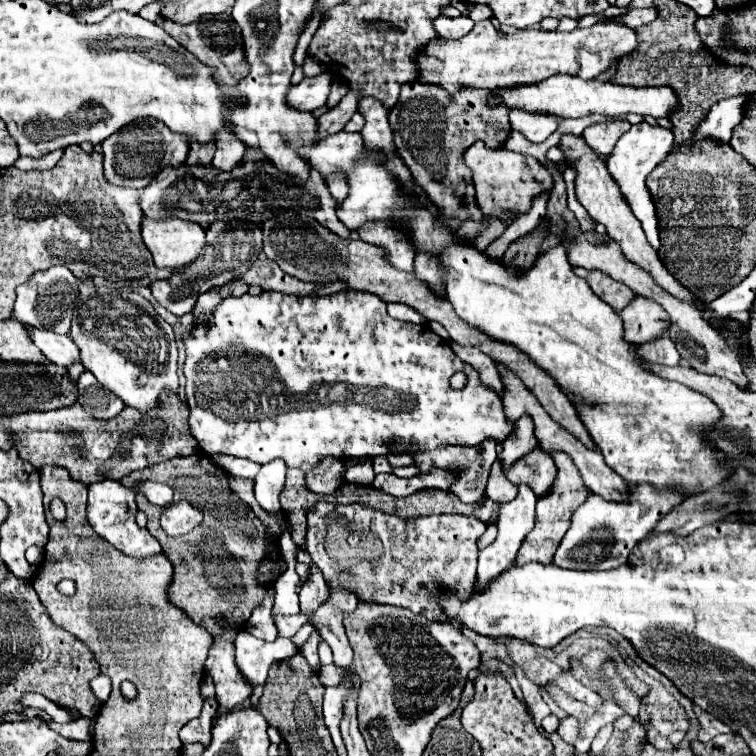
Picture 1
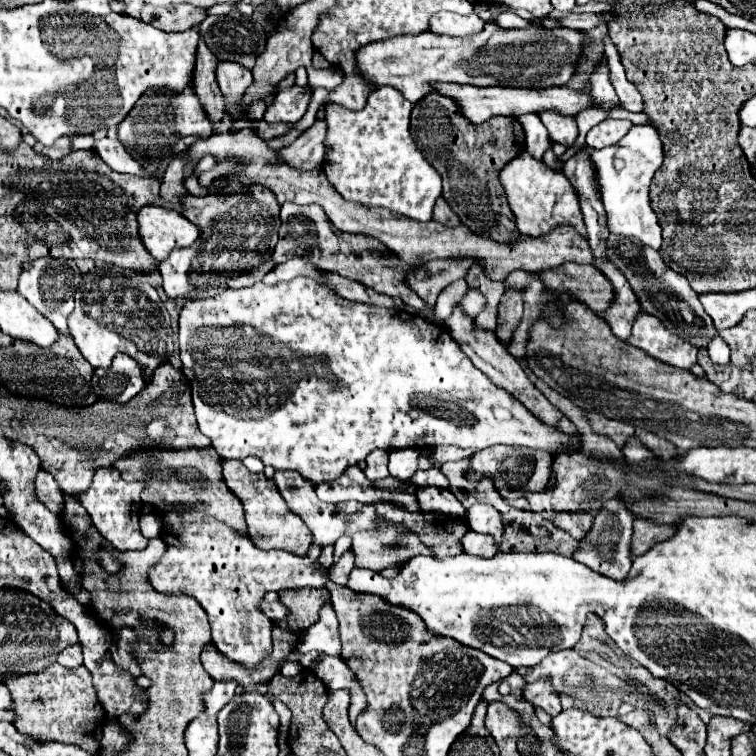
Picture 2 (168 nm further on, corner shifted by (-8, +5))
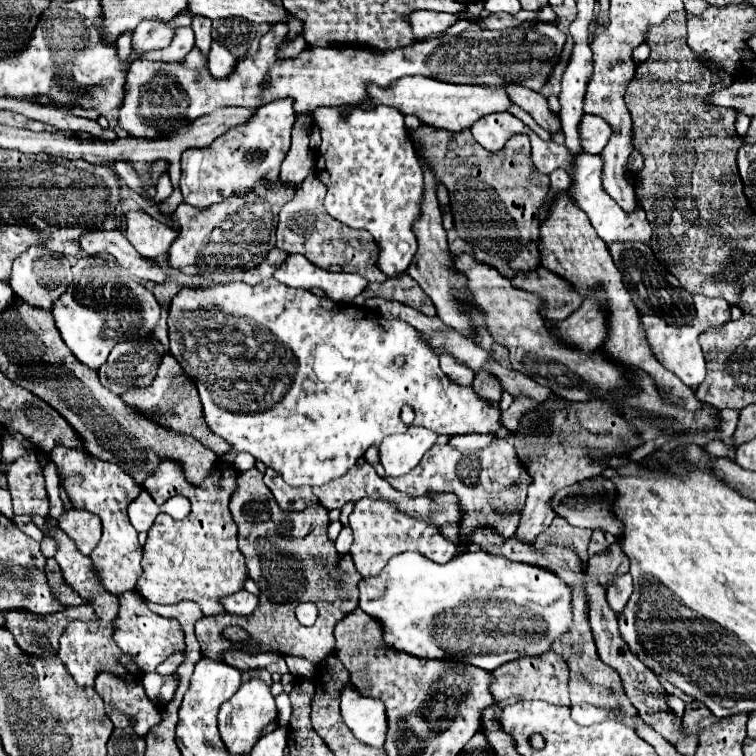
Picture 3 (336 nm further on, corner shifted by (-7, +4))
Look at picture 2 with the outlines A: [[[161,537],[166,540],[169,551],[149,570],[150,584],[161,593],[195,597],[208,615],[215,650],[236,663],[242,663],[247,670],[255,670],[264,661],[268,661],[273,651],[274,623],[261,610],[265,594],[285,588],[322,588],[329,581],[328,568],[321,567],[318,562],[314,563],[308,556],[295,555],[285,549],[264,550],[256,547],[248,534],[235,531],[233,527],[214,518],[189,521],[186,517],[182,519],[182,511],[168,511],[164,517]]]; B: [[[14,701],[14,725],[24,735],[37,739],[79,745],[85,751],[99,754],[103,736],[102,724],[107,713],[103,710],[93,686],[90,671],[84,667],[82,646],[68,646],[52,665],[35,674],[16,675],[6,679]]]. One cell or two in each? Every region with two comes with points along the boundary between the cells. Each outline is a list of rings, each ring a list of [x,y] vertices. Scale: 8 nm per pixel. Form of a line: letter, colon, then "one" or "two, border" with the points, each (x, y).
A: one
B: two, border (55, 662), (57, 661), (67, 668), (73, 668), (82, 664)

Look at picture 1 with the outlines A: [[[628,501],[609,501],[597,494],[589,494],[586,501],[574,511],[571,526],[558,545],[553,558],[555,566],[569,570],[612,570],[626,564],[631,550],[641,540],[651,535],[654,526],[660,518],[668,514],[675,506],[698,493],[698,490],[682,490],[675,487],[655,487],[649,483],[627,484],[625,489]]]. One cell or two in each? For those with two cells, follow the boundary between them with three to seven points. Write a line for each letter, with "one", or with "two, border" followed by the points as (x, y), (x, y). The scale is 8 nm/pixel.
A: one

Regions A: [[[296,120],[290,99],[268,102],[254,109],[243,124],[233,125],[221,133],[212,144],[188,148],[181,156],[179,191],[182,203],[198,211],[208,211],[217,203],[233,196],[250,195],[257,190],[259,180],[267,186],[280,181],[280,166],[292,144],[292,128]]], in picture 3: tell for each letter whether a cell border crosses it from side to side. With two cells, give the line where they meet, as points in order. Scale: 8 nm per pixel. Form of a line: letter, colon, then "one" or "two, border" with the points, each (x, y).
A: one

